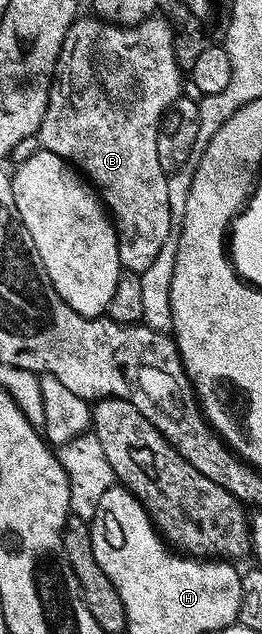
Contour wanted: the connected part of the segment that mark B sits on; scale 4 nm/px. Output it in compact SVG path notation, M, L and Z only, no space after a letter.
M83 16L74 22L58 56L54 79L50 82L48 111L40 134L41 148L69 161L102 198L118 232L120 263L127 273L141 275L156 263L164 243L172 239L176 219L168 203L169 176L160 167L156 139L162 119L183 96L184 70L178 66L174 50L174 31L169 21L151 19L139 25L111 25Z

